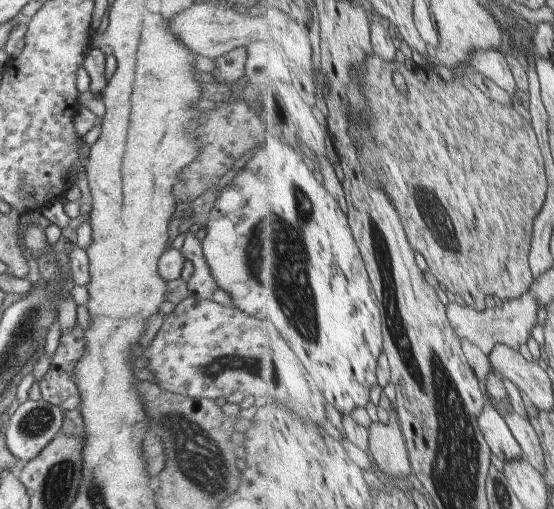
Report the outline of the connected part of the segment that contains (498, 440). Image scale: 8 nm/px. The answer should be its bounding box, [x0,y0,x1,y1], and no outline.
[478,402,522,463]

